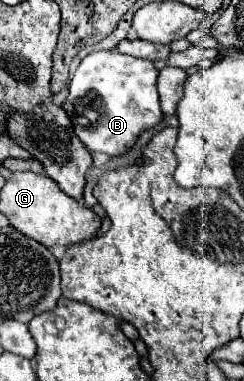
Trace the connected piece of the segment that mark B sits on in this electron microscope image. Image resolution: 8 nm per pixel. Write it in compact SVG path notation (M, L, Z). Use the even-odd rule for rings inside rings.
M116 49L86 55L68 85L70 93L62 105L84 147L110 157L124 155L142 131L156 127L162 115L156 79L158 69L148 59L122 55Z

